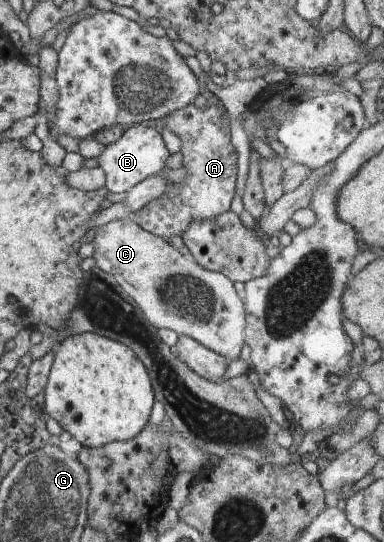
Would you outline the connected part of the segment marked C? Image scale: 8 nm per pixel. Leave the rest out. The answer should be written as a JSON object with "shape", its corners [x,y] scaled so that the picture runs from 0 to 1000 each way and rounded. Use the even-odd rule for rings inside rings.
{"shape":[[[346,400],[271,413],[242,441],[247,489],[305,518],[344,552],[424,559],[451,589],[487,596],[503,611],[482,618],[596,666],[628,655],[641,635],[643,577],[609,522],[570,502],[552,502],[482,478],[440,446],[370,423]]]}

